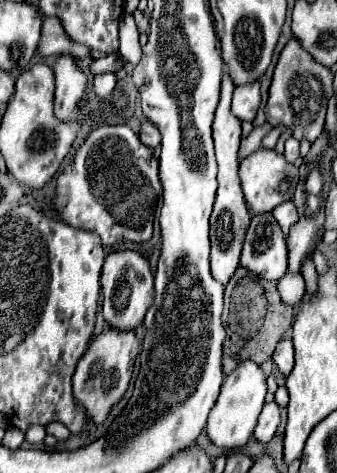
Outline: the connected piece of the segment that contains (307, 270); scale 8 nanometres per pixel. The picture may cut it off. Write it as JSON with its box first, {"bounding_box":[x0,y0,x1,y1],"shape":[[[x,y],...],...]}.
{"bounding_box":[302,261,318,295],"shape":[[[306,261],[306,263],[302,265],[302,275],[304,275],[304,281],[306,281],[306,293],[312,295],[312,293],[316,291],[316,277],[318,277],[312,261]]]}

